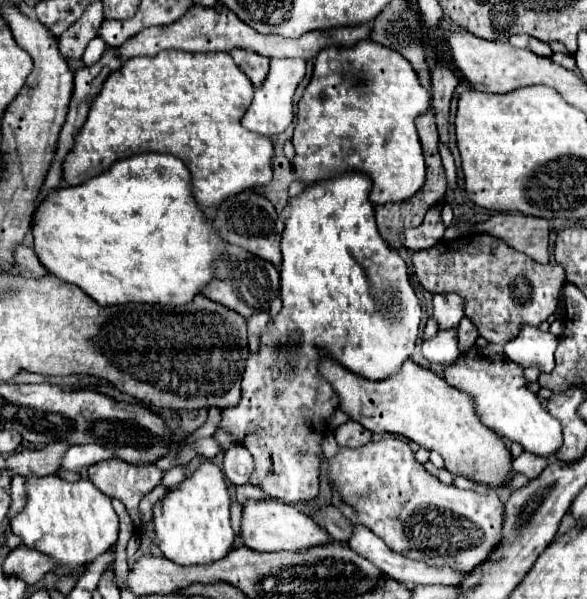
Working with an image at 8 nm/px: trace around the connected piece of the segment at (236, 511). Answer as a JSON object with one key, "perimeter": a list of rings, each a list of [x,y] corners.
{"perimeter":[[[238,502],[231,504],[231,526],[236,536],[240,535],[240,521],[242,517],[242,505]]]}

